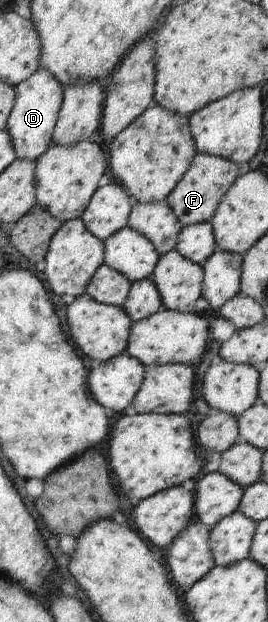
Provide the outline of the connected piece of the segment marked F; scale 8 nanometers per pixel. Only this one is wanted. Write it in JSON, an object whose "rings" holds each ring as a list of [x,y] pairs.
{"rings":[[[196,154],[188,171],[165,199],[183,226],[210,222],[225,193],[238,177],[240,165],[220,156]]]}

